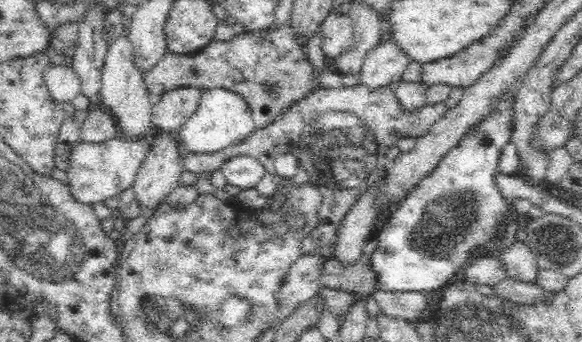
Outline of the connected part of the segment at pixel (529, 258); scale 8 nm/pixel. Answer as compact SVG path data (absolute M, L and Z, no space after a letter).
M518 240L510 245L499 258L500 263L505 267L507 276L514 281L534 283L537 281L539 265L533 258L533 254L527 245Z

